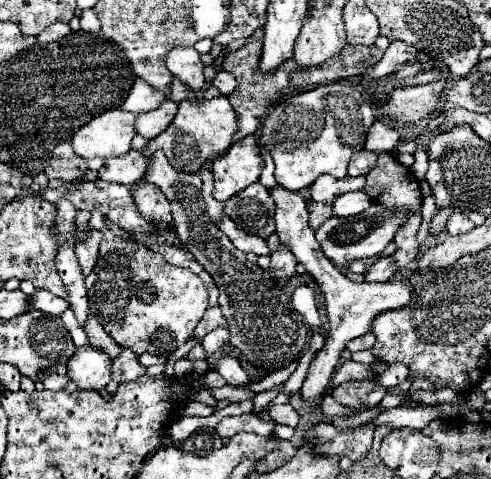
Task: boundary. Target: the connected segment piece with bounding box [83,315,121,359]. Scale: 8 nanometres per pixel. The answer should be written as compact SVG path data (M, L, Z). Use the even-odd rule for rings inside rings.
M93 315L87 317L83 329L85 329L85 333L87 333L89 345L93 345L93 347L105 351L111 359L115 359L115 357L121 353L121 347L119 347L119 345L105 333L105 329L101 327L101 323L99 323Z

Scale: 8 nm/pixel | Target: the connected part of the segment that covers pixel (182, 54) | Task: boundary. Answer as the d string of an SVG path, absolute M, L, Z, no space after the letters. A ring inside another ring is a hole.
M193 47L171 49L171 53L165 57L165 65L191 91L201 91L205 87L205 79L203 79L203 67L205 65L201 63L199 53Z

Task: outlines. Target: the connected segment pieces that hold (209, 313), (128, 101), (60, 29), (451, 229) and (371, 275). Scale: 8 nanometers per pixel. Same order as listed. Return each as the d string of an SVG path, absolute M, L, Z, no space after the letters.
M205 275L205 277L201 277L201 281L205 283L205 287L207 287L207 293L209 293L209 307L207 307L207 311L205 311L205 315L203 315L203 319L197 323L197 327L195 327L195 337L205 337L211 329L215 329L215 327L219 327L219 325L225 325L225 317L221 315L221 309L219 309L219 303L217 303L217 295L219 295L219 289L217 289L217 285L213 283L213 279L211 279L211 275Z
M137 77L133 83L133 89L125 97L121 109L131 111L131 113L143 113L143 111L157 109L163 99L165 99L163 93L157 93L157 89L153 89L147 81Z
M51 23L49 27L45 27L39 35L37 35L37 41L39 43L51 43L51 41L57 41L61 37L65 37L69 33L69 25L67 23Z
M455 211L449 221L447 221L447 233L449 235L459 235L459 233L467 233L471 231L475 225L467 219L467 215L463 215L461 211Z
M383 257L383 259L377 259L369 269L367 273L363 275L365 281L369 283L383 283L383 281L389 281L397 271L397 265L393 263L393 259L389 257Z

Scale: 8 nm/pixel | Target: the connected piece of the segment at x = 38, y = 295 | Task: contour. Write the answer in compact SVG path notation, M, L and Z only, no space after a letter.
M35 289L35 293L29 297L31 305L43 313L51 313L51 315L61 315L69 303L53 293L49 293L47 289Z

